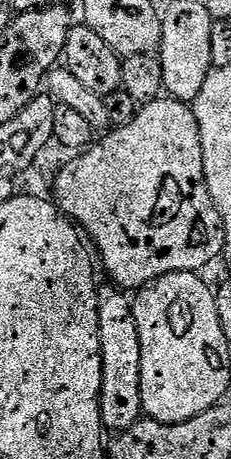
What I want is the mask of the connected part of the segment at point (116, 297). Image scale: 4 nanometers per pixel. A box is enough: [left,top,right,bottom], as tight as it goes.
[98,286,144,434]

